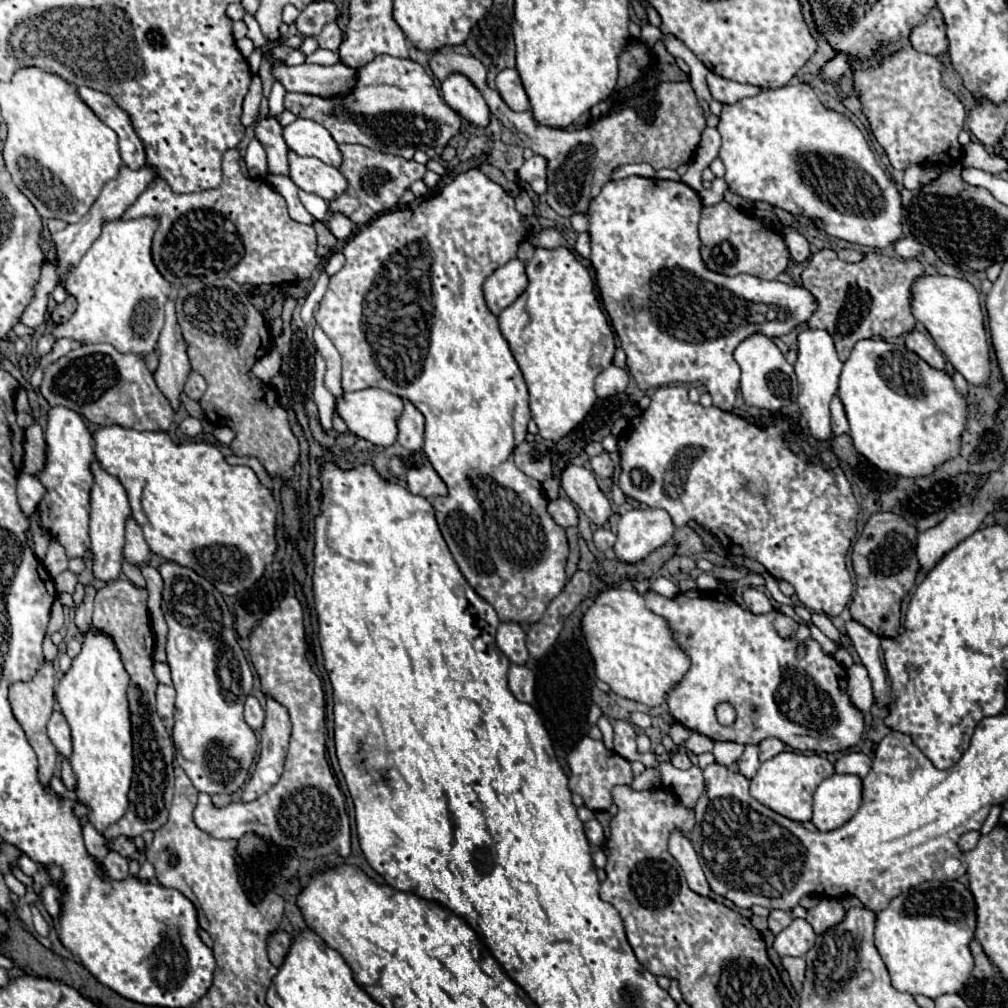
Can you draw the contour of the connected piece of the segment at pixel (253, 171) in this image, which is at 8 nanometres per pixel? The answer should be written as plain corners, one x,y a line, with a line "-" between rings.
251,139
247,153
245,153
245,163
247,163
247,171
251,177
257,179
265,179
267,175
267,157
265,157
265,149
259,143
259,139

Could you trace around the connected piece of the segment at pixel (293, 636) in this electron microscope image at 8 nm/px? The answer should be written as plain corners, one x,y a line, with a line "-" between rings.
285,597
251,633
249,643
263,693
273,695
291,713
293,733
285,771
265,795
251,803
237,801
225,807
215,807
211,795
199,793
193,821
201,831
215,839
239,839
243,833
253,831
277,845
293,847
301,859
319,859
331,853
347,857
351,853
351,829
345,813
345,795
337,787
325,759
325,699
321,681
311,671
305,657
307,643
299,601
295,597

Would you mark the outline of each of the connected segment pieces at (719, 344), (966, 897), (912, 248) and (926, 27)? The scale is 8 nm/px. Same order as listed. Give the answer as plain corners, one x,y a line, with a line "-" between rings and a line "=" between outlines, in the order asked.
625,177
625,179
615,179
609,181
601,193
593,199
591,209
589,209
589,235
591,235
591,263
595,267
597,273
597,285
599,285
599,293
601,293
601,301
603,307
611,319
611,325
617,333
619,345
627,355
627,371
629,375
635,379
637,387
641,391
649,391
653,387
663,387
667,383
703,383
709,391
709,395
713,397
713,405
719,407
721,411
731,411
733,403
735,403
735,393
739,389
739,365
733,359
733,351
735,347
755,335
767,335
767,337
781,337
791,333
793,329
801,327
803,323
809,321
809,317
817,311
817,299
801,285
787,285
781,281
765,281
765,279
757,279
753,275
717,275
713,271
709,271
705,267
705,263
701,263
701,255
699,255
699,239
697,239
697,223
699,223
699,213
701,213
703,205
699,195
687,187
681,181
663,181
663,179
645,179
645,177
=
925,881
907,893
897,895
887,909
877,913
875,919
875,945
891,975
891,985
897,991
909,995
925,995
931,999
945,993
959,993
973,969
969,941
973,939
975,923
977,915
973,895
959,881
=
897,239
893,243
895,247
895,253
901,257
901,259
915,259
921,255
921,245
915,241
915,239
=
933,9
927,17
927,21
913,29
909,37
913,49
929,55
947,55
947,35
945,35
945,21
939,9

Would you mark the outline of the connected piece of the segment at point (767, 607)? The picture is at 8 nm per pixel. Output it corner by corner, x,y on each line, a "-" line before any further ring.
747,587
743,591
743,601
751,613
769,613
773,609
767,595
755,587

